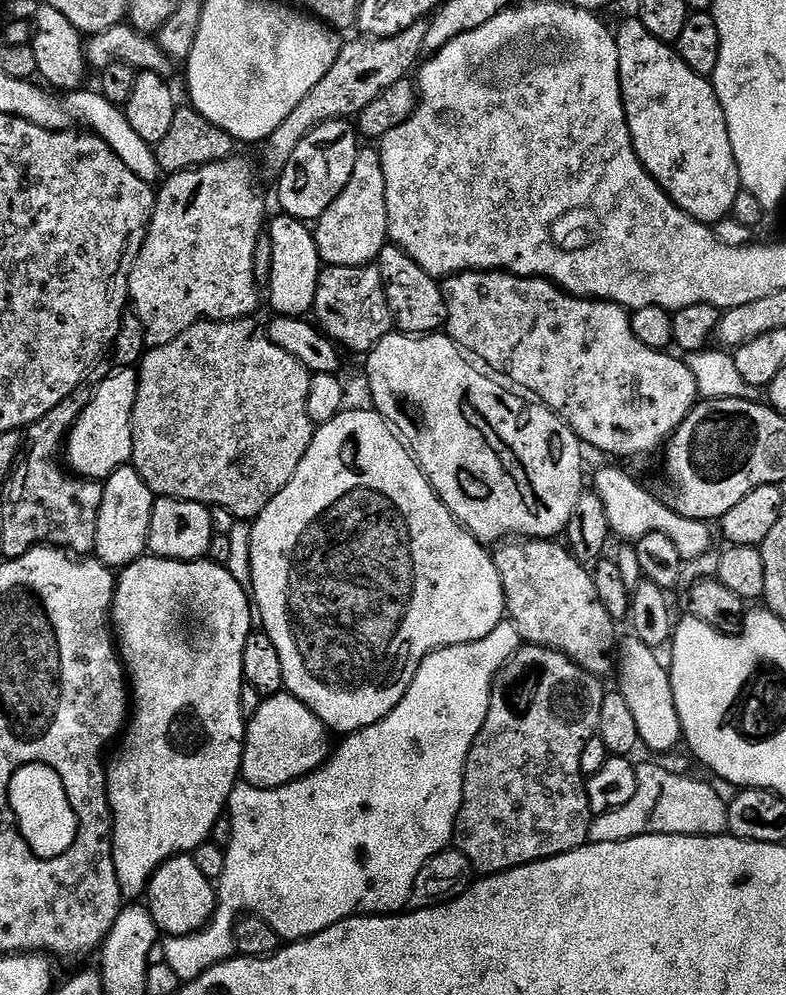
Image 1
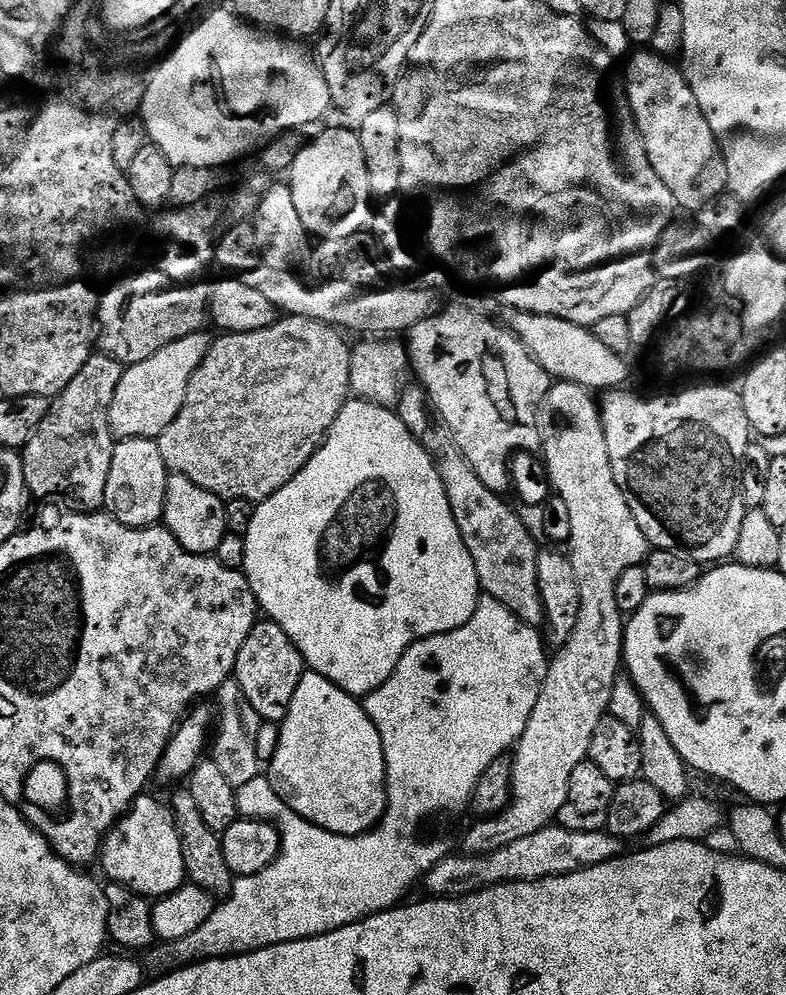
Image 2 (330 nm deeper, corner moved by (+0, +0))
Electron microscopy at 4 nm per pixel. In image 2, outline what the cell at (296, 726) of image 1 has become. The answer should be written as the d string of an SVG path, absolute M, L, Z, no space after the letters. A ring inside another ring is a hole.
M311 670L305 671L304 676L298 682L298 690L294 690L294 698L290 702L290 710L286 714L284 723L280 725L278 750L274 754L271 764L267 765L266 774L267 772L266 783L272 788L273 797L275 797L283 807L294 810L294 814L306 818L312 824L317 824L319 828L330 830L330 834L338 834L339 836L360 836L364 832L369 832L370 829L375 828L384 817L384 813L388 810L386 758L382 750L382 738L378 734L374 722L370 722L370 718L366 714L363 703L361 703L357 697L351 696L349 692L342 690L338 686L334 686L334 682L330 682L330 678L322 678L322 674L318 674Z

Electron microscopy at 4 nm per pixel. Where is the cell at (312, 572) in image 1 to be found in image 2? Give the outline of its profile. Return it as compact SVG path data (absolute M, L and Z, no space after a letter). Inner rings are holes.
M352 398L342 406L334 426L324 439L324 445L290 483L278 490L278 494L256 505L250 530L243 537L246 558L242 571L250 582L250 590L254 590L259 611L263 615L265 612L268 615L265 617L271 623L286 630L290 642L294 642L294 646L302 654L305 665L311 671L322 674L322 678L330 678L334 686L357 698L368 696L374 690L378 690L378 686L387 682L394 674L402 654L406 654L410 646L431 636L453 632L458 630L458 626L470 622L477 604L482 599L478 574L474 570L474 558L470 558L470 550L466 550L466 542L462 542L458 522L454 522L454 510L450 510L450 498L446 498L442 478L438 478L438 470L430 454L412 437L410 430L402 426L393 409L383 408L365 400Z

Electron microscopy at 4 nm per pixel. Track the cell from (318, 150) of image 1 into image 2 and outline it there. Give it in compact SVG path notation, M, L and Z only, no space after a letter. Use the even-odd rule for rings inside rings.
M332 128L321 131L320 135L314 140L309 140L304 147L300 149L300 153L294 158L292 167L286 176L287 183L290 185L294 194L294 207L298 209L298 218L302 218L302 226L306 226L306 230L320 240L329 240L330 238L350 238L350 234L358 234L365 231L369 227L370 221L374 215L374 197L370 190L370 178L366 175L366 157L362 155L362 142L359 135L355 131L352 132L348 128Z

